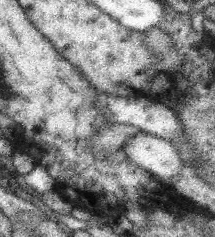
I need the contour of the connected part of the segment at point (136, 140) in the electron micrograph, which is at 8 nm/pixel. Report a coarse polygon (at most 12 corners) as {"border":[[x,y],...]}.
{"border":[[146,132],[121,149],[164,185],[184,168],[172,143]]}

